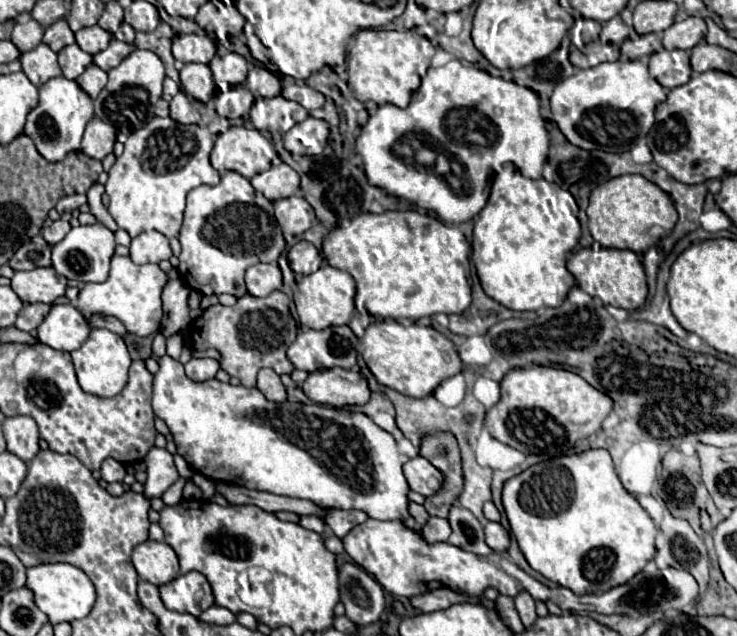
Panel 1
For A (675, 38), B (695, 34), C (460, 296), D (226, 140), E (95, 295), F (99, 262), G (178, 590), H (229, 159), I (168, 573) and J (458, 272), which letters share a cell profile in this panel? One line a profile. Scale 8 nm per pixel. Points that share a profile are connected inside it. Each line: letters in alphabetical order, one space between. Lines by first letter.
A B
C J
D H
E
F
G
I

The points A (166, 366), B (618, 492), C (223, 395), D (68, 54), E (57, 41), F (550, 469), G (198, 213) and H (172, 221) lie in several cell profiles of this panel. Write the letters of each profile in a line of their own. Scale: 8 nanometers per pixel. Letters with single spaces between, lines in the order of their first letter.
A C
B F
D
E
G
H

